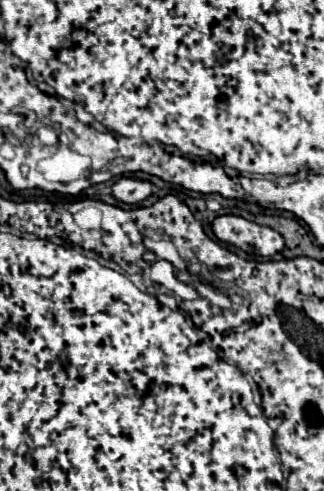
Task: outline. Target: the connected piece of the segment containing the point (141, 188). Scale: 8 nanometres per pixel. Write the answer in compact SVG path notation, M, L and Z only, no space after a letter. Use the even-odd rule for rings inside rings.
M120 177L112 187L112 193L118 201L132 203L132 205L144 201L148 195L152 195L152 191L154 185L150 181L136 179L136 177Z

